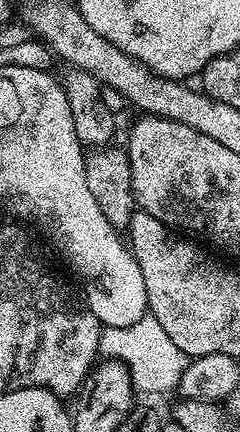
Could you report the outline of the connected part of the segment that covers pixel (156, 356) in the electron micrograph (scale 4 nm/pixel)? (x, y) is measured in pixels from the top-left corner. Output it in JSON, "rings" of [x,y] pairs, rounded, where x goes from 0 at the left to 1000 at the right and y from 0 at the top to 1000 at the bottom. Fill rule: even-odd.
{"rings":[[[625,729],[571,738],[571,748],[538,757],[433,759],[413,773],[413,815],[433,829],[504,836],[542,854],[546,884],[583,912],[725,903],[788,838],[754,803],[738,803],[738,794],[688,775],[671,748]]]}

